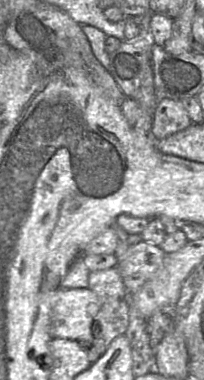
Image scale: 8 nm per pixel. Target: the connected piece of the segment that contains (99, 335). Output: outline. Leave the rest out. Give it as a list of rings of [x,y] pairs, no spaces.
[[[117,267],[90,271],[88,287],[97,294],[101,302],[100,309],[93,322],[95,340],[92,340],[91,343],[102,355],[113,339],[125,334],[127,330],[129,324],[129,293]]]

